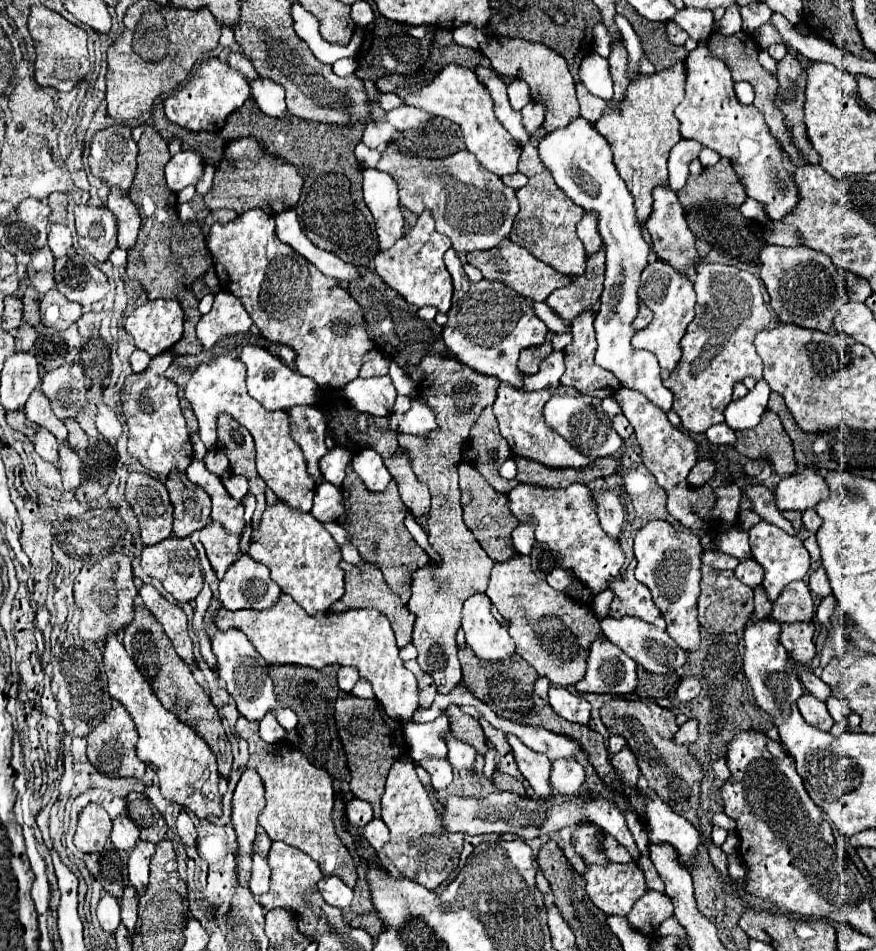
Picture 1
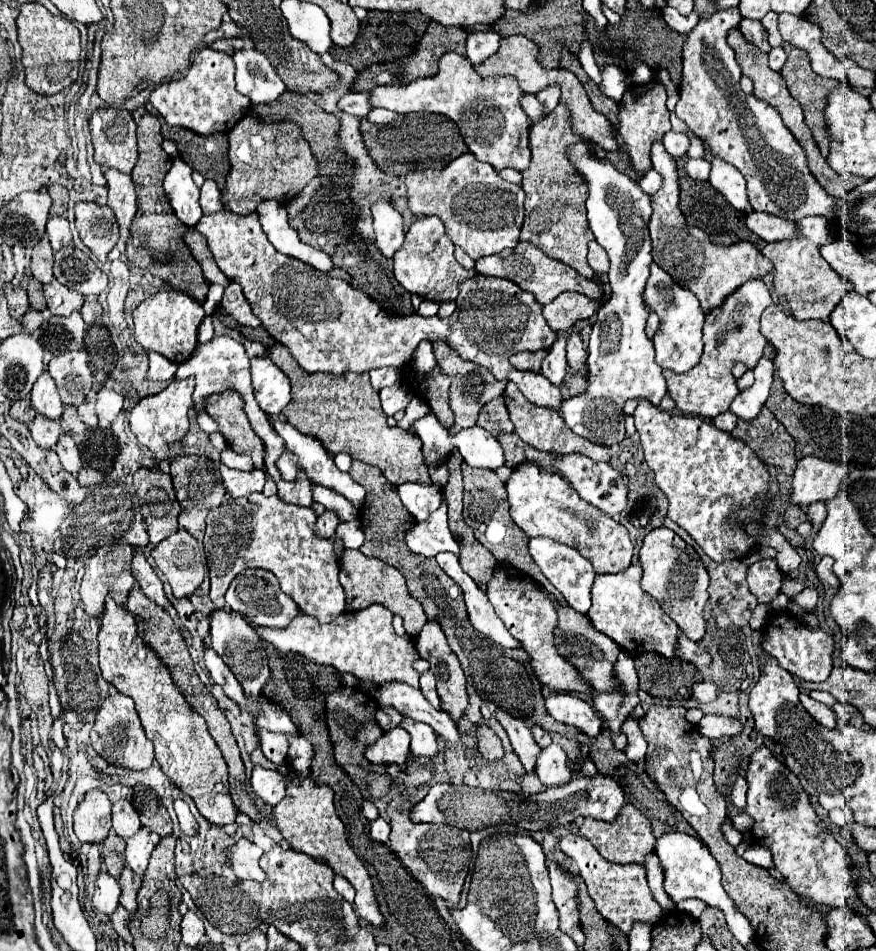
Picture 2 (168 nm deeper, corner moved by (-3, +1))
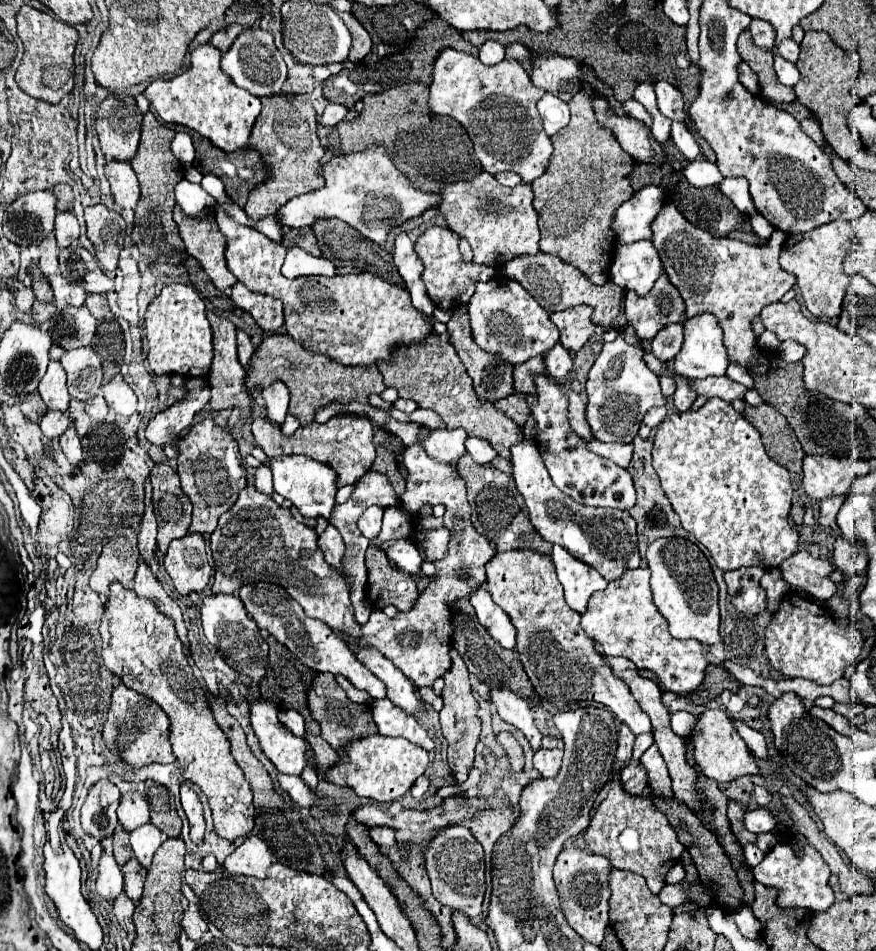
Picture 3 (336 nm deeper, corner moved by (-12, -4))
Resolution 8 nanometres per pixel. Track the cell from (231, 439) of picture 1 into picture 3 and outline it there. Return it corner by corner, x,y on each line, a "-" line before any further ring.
208,310
206,316
210,320
212,340
214,340
214,362
212,362
212,370
210,370
210,376
208,376
208,382
212,386
210,406
212,406
212,410
240,408
244,414
248,414
248,410
252,406
252,396
242,386
242,378
246,376
246,372
244,372
242,364
238,362
238,352
236,352
236,326
228,318
216,316
212,310

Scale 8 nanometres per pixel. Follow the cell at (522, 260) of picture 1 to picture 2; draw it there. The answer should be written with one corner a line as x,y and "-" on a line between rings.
519,241
515,249
505,249
501,253
495,253
495,255
489,255
489,257
481,257
475,261
475,269
477,273
481,275
493,275
493,277
503,277
503,279
509,279
513,283
517,283
523,291
529,291
535,295
535,299
545,305
549,301
553,301
559,293
563,291
577,291
577,293
583,293
591,299
597,299
597,297
603,297
603,289
591,281
591,279
585,279
581,277
579,273
575,273
569,265
565,263
559,263
557,259
551,259
547,257
541,249
537,249
535,245
529,245
529,243
523,243

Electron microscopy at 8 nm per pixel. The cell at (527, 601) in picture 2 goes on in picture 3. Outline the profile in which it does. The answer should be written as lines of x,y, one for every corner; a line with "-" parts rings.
508,550
494,556
490,566
486,566
488,576
488,592
492,594
492,600
512,618
512,624
516,626
516,650
520,654
520,662
536,690
536,694
542,698
542,702
552,704
556,710
564,710
572,704
602,704
610,708
610,712
622,720
634,734
652,732
650,718
646,712
638,706
634,700
628,684
618,678
612,668
606,664
602,652
598,652
598,644
582,630
580,626
580,614
574,612
562,592
562,584
556,578
556,568
550,556
538,554
534,550

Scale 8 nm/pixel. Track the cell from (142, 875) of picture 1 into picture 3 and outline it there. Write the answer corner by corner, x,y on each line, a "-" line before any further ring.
142,824
130,832
130,846
138,858
138,862
148,868
156,848
162,844
162,832
152,824

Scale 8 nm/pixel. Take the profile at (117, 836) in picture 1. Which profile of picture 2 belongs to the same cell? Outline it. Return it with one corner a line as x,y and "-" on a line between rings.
129,799
117,801
113,805
113,829
121,839
129,839
141,829
139,813
135,811
135,807
131,805

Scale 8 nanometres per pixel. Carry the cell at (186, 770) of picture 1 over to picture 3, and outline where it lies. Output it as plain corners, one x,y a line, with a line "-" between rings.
120,582
110,584
110,596
104,604
102,624
102,658
110,672
114,672
124,686
140,690
154,698
170,718
170,742
182,776
200,786
208,796
212,808
214,832
224,840
246,836
254,828
252,790
244,778
242,768
230,754
230,742
214,720
206,694
194,676
194,668
182,650
174,622
158,610
158,606
124,588

